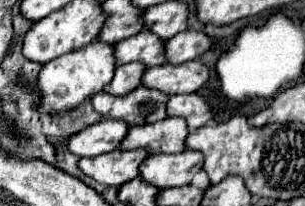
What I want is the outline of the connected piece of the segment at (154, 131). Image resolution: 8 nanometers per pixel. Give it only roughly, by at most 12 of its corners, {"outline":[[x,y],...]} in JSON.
{"outline":[[183,117],[131,127],[121,149],[185,151]]}

